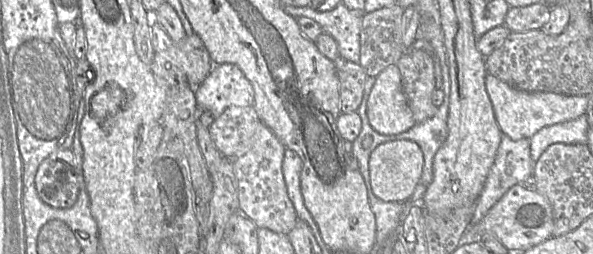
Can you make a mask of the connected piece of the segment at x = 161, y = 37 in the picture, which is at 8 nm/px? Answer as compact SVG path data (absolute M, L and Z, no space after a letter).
M151 23L150 34L154 51L167 54L176 61L195 93L215 66L200 37L194 33L186 36L183 41L174 43L156 23Z

